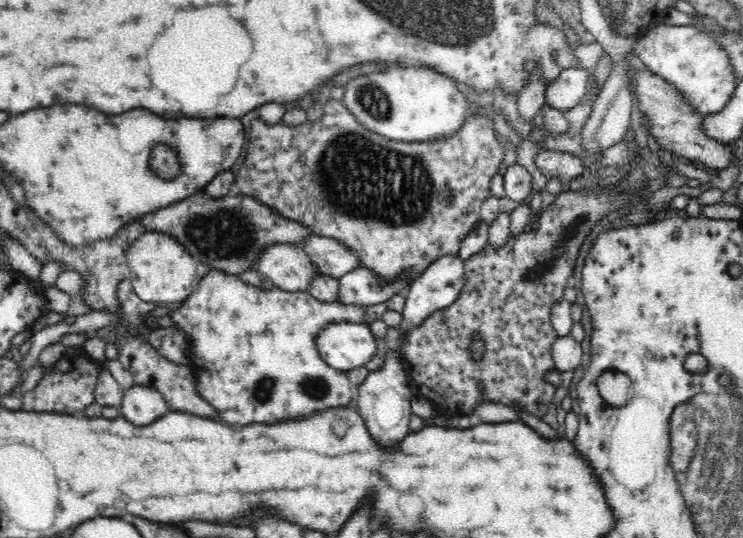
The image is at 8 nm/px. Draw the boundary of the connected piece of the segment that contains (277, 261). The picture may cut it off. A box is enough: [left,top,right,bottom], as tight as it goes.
[255,245,320,293]

